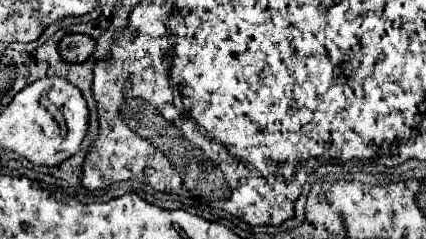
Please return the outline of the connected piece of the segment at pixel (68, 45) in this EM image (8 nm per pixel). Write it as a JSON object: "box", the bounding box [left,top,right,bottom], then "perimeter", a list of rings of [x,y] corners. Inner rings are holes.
{"box":[58,35,96,61],"perimeter":[[[66,35],[60,41],[58,51],[64,57],[64,61],[86,61],[92,55],[94,47],[96,41],[90,35]]]}

